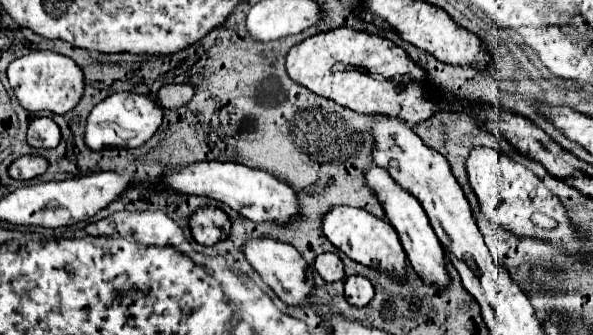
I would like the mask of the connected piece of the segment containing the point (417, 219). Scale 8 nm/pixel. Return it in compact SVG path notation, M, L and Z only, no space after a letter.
M372 167L368 173L366 173L366 181L370 185L370 189L378 195L392 227L398 231L400 235L400 241L402 241L402 247L408 255L408 261L410 265L414 267L414 271L418 271L418 277L432 285L432 287L448 287L450 285L450 275L446 271L446 253L442 251L440 243L438 243L438 237L434 235L434 229L430 227L430 221L426 219L426 213L424 209L420 207L418 199L412 197L408 191L404 191L390 175L388 171L380 169L380 167Z

